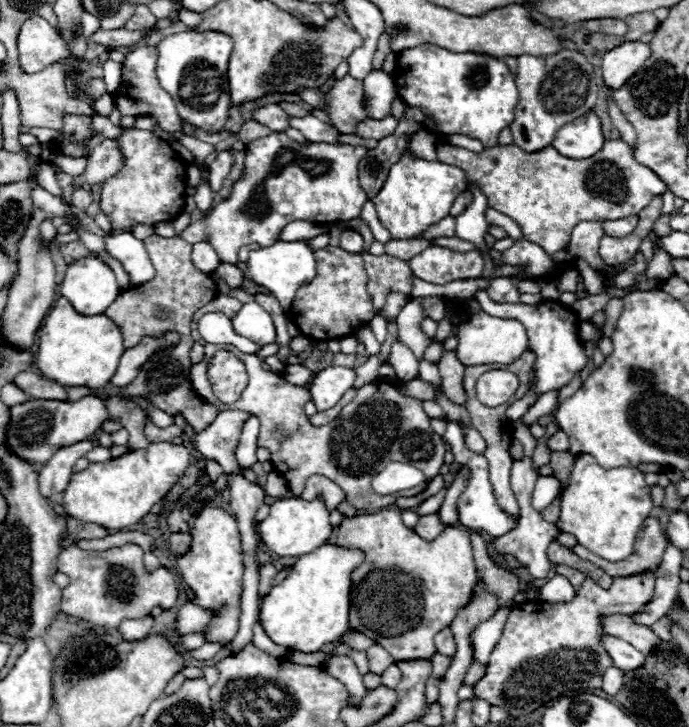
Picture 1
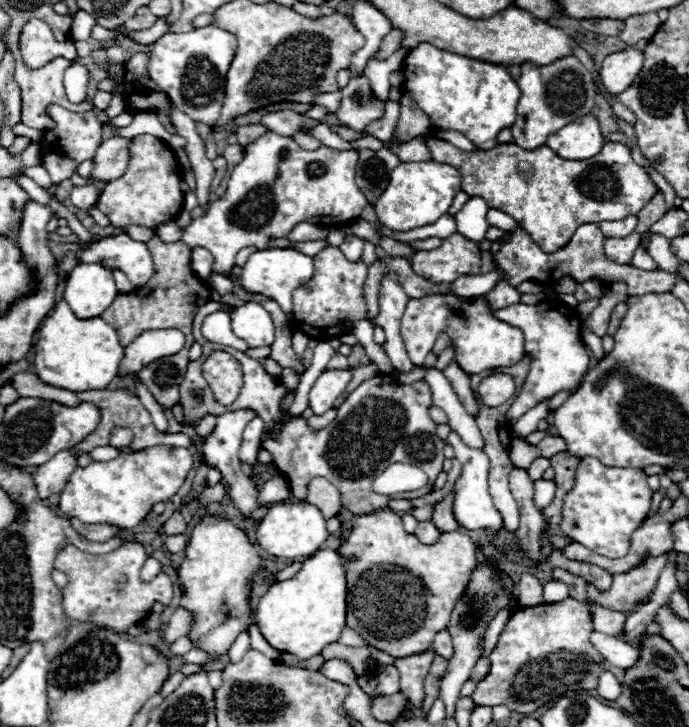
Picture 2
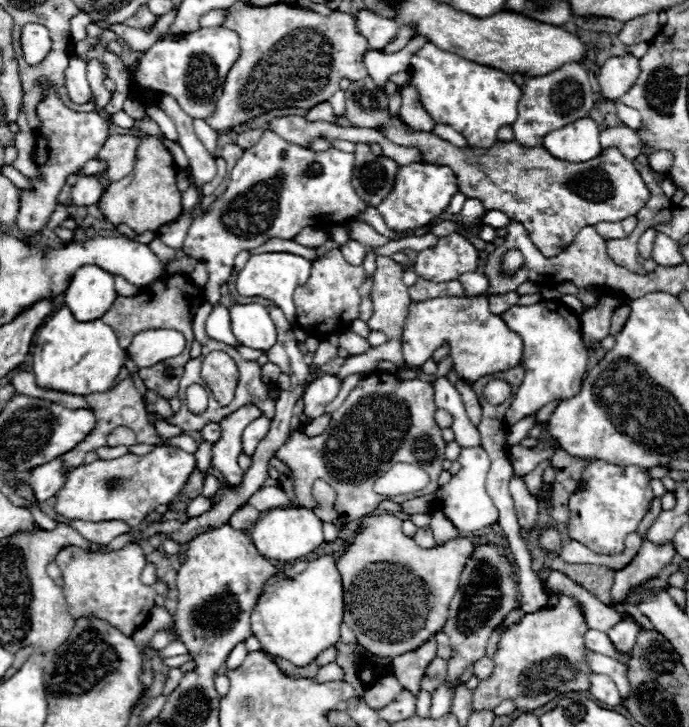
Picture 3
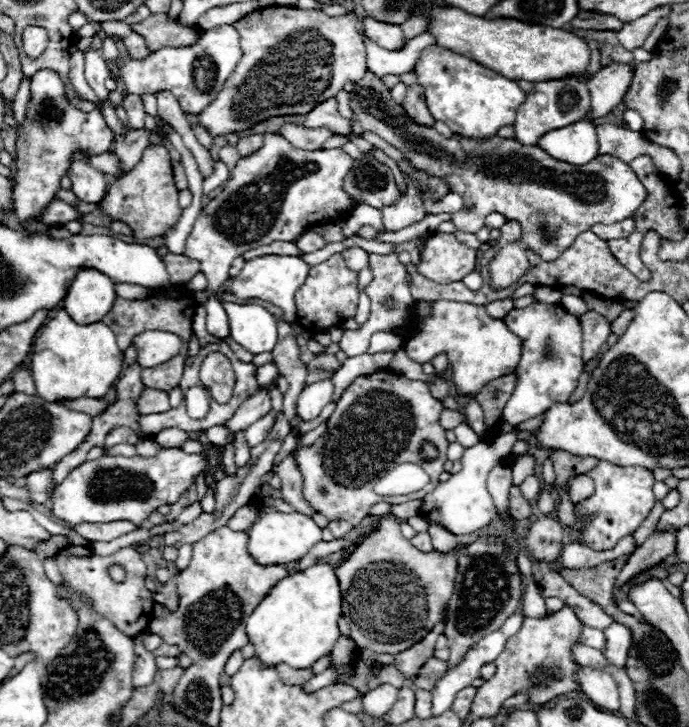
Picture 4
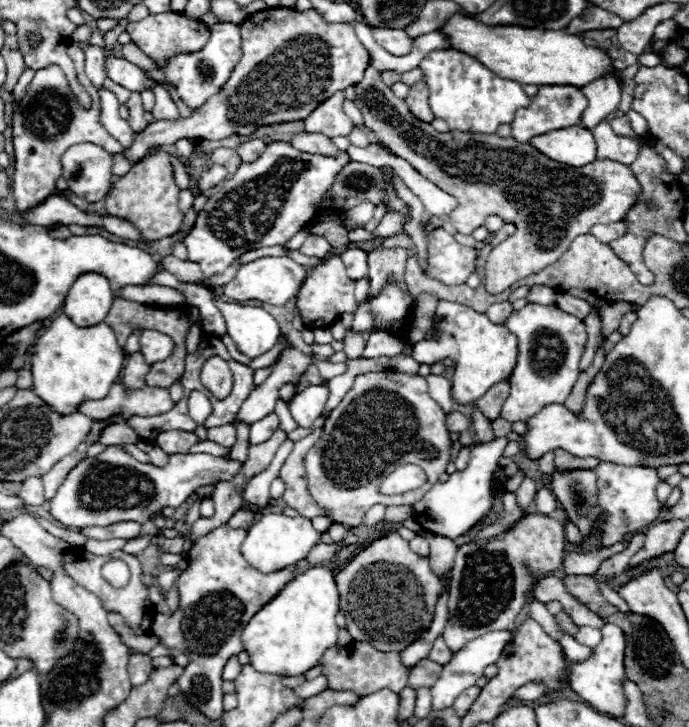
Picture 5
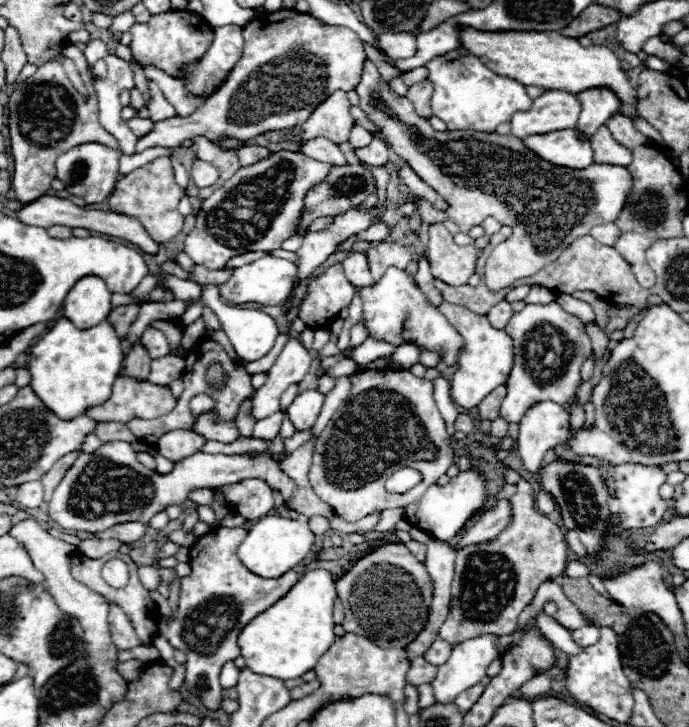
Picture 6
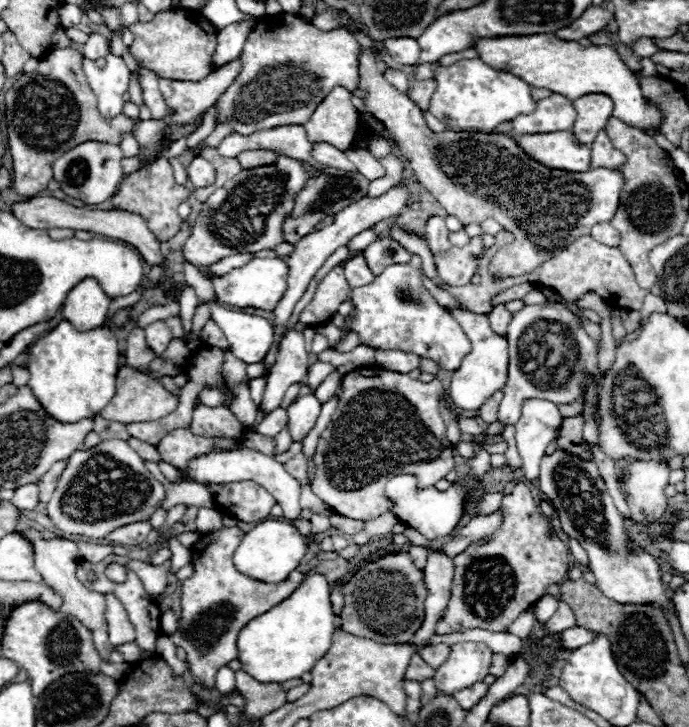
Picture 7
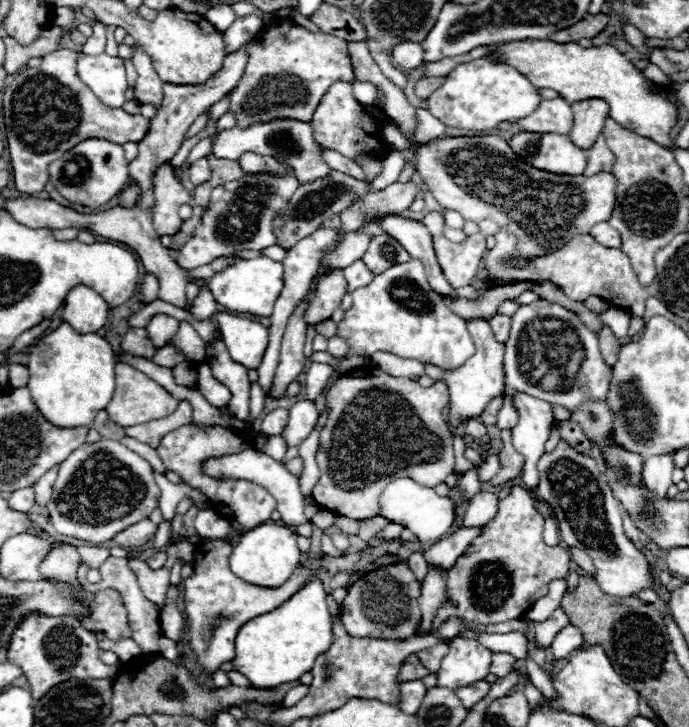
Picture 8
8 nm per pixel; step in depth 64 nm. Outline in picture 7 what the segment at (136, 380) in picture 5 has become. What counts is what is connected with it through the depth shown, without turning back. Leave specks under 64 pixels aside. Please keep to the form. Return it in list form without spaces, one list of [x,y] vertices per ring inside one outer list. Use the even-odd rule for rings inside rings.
[[[132,328],[130,334],[128,334],[128,344],[126,344],[126,352],[124,352],[124,362],[128,366],[132,366],[134,370],[138,372],[148,372],[148,366],[150,362],[154,360],[156,356],[152,354],[152,350],[148,348],[146,344],[146,338],[144,338],[144,330],[140,328]]]

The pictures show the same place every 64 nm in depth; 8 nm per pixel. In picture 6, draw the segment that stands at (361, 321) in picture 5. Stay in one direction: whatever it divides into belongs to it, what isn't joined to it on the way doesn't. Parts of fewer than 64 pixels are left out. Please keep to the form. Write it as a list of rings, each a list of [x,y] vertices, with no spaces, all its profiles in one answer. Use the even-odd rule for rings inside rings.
[[[360,320],[360,322],[356,322],[356,324],[352,326],[352,336],[350,336],[350,346],[358,346],[358,344],[362,344],[362,342],[364,342],[366,338],[368,338],[368,328],[366,328],[364,320]]]

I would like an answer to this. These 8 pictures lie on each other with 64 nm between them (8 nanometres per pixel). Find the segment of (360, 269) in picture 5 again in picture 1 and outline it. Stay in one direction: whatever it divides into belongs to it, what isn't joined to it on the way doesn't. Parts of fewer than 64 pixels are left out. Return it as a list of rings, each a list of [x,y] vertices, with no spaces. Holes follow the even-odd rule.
[[[342,230],[340,248],[348,250],[348,252],[362,252],[362,236],[354,230]]]

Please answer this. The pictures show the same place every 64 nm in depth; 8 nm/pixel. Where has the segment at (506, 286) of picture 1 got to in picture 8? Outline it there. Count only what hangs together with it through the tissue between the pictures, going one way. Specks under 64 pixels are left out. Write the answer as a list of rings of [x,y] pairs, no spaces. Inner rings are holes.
[[[494,314],[490,318],[490,326],[492,326],[492,330],[494,330],[494,334],[496,334],[496,338],[500,342],[506,342],[508,340],[508,336],[510,336],[510,316]]]

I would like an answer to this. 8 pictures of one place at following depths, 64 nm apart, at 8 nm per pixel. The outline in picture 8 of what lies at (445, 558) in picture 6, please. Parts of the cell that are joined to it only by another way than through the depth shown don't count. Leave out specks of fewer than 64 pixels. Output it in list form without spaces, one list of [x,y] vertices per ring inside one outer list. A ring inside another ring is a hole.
[[[434,566],[428,568],[428,574],[422,582],[422,598],[420,598],[422,622],[418,628],[418,636],[426,636],[432,630],[434,616],[446,602],[446,582],[448,582],[448,570],[440,570]]]

